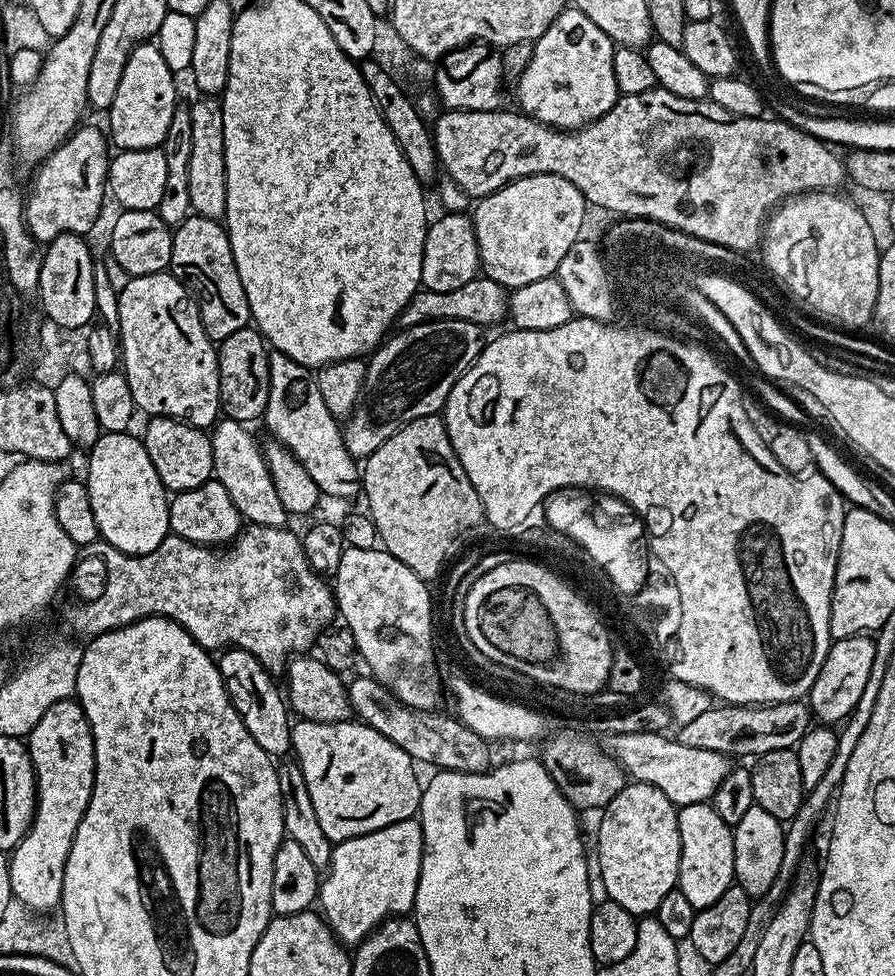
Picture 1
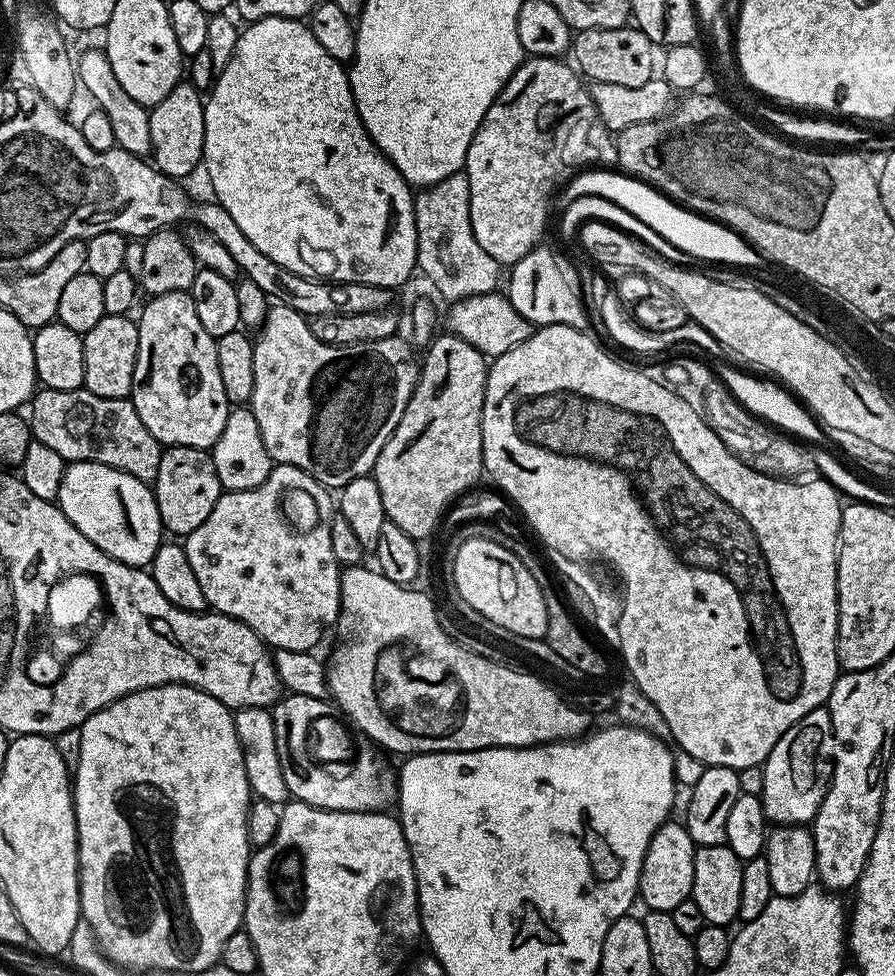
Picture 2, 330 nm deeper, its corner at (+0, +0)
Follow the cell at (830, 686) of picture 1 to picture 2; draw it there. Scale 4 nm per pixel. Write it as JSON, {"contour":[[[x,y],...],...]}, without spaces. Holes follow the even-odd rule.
{"contour":[[[824,706],[810,710],[806,718],[798,718],[798,722],[794,722],[794,726],[790,726],[790,730],[782,734],[782,738],[776,743],[774,750],[770,750],[768,759],[762,765],[765,784],[759,795],[764,804],[766,818],[773,825],[808,826],[816,819],[824,795],[828,793],[828,786],[832,783],[835,744],[832,719]]]}

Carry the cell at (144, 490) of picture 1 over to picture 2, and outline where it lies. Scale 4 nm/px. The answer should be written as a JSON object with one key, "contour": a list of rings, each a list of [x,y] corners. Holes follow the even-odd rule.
{"contour":[[[78,460],[69,463],[64,469],[58,506],[66,514],[66,518],[70,518],[70,522],[74,522],[74,526],[78,526],[78,530],[82,530],[82,534],[86,534],[90,542],[94,542],[94,546],[98,546],[107,556],[113,556],[124,564],[151,565],[154,554],[160,549],[162,525],[156,505],[156,493],[145,481],[134,478],[122,470],[98,462]]]}

